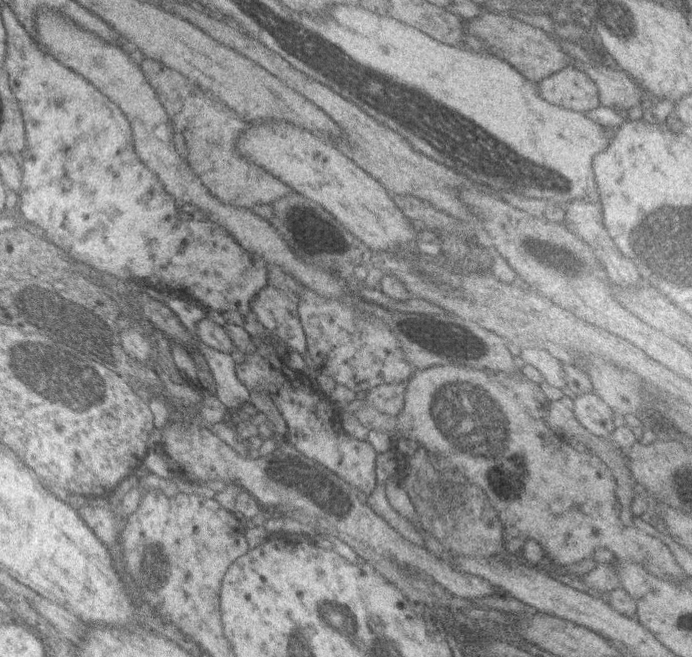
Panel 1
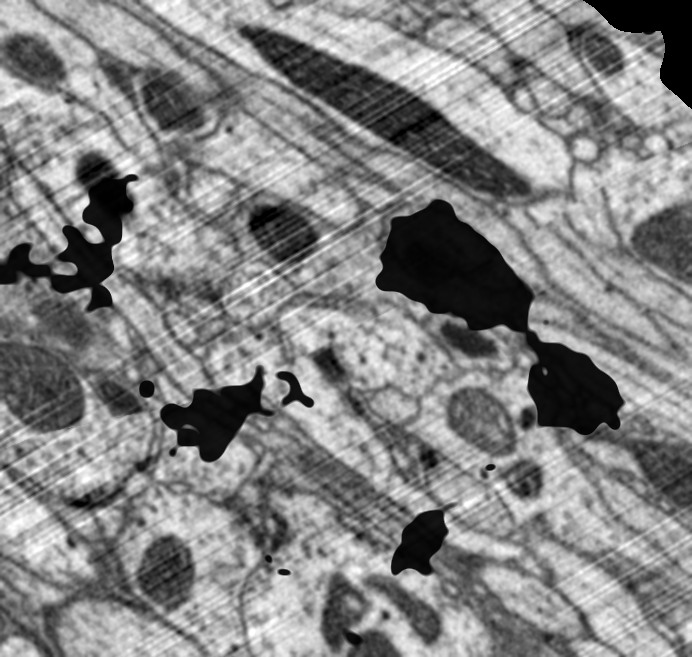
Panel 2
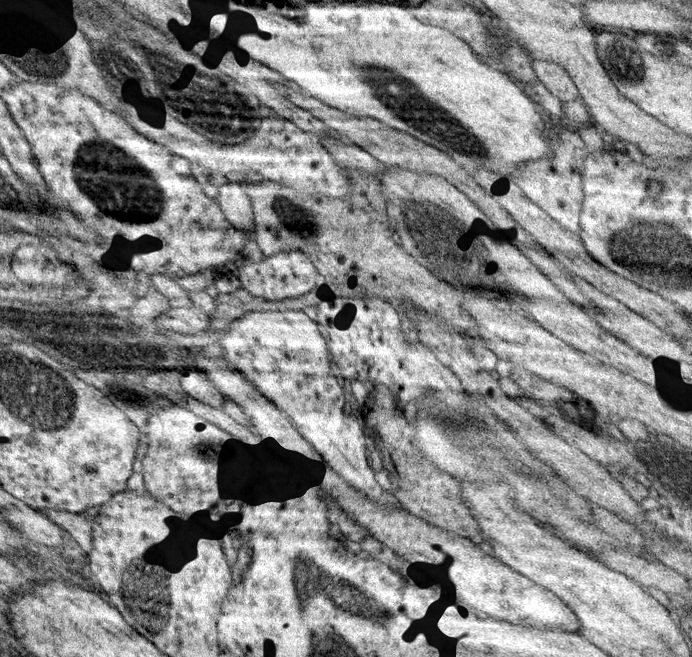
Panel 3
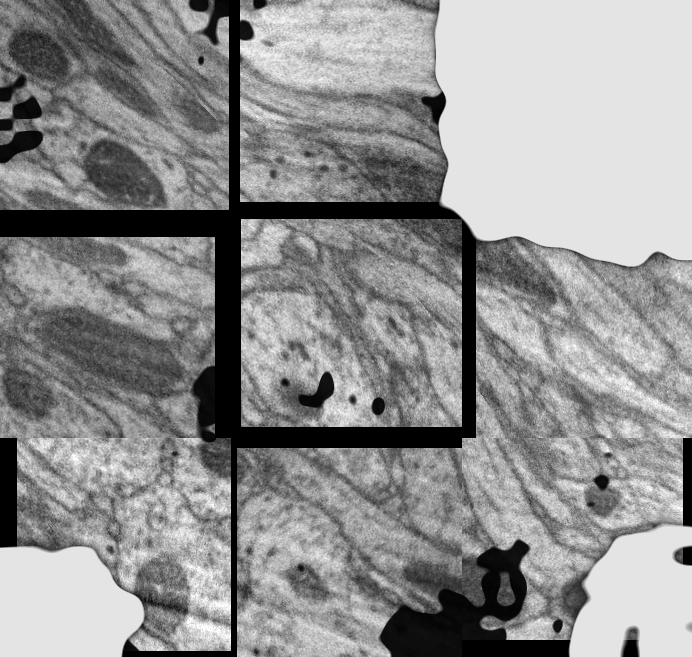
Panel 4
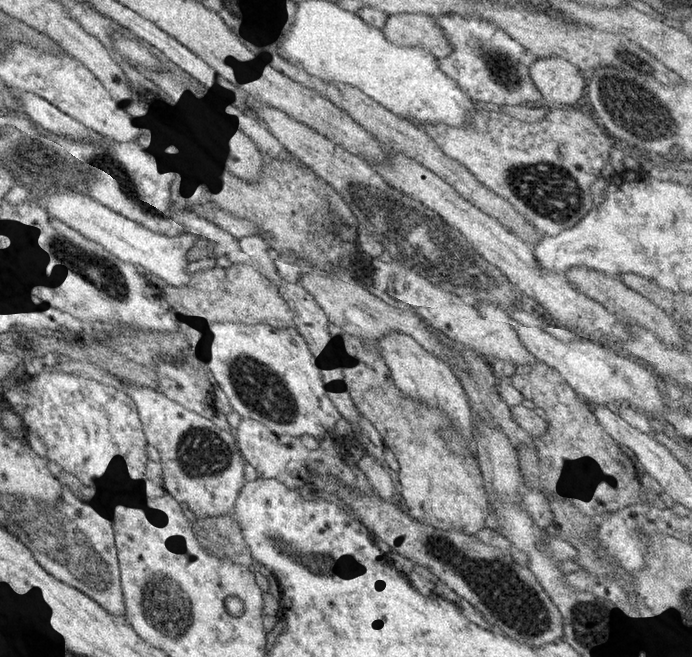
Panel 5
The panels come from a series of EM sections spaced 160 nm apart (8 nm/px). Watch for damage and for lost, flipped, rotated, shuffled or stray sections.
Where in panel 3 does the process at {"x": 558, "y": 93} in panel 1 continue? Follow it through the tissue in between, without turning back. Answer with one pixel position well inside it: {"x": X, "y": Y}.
{"x": 554, "y": 77}

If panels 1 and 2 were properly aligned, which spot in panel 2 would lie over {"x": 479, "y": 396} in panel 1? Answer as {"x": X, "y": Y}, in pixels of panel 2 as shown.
{"x": 489, "y": 400}

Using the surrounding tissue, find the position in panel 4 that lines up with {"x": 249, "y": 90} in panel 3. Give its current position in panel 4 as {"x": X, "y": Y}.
{"x": 190, "y": 80}

